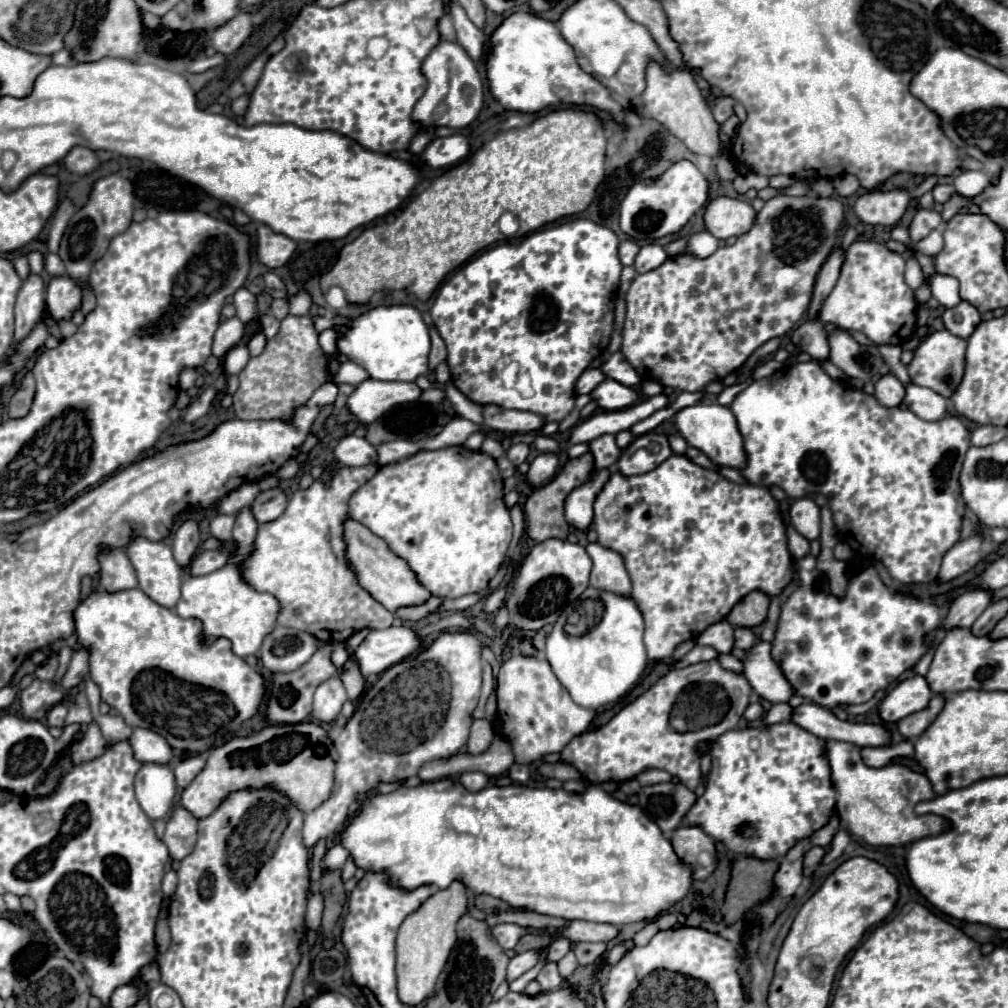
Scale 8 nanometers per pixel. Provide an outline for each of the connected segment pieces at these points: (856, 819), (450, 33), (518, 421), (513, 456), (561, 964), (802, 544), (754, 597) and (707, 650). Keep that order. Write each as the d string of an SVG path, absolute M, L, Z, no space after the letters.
M826 739L824 753L830 763L830 781L832 781L834 789L838 791L836 815L840 819L840 825L844 829L848 829L852 835L856 835L858 839L866 841L868 845L908 845L912 841L918 841L918 839L924 839L930 835L938 835L946 827L946 821L938 815L916 815L914 813L916 803L934 799L934 791L932 791L932 785L926 775L914 773L904 765L886 765L880 769L872 769L862 761L860 747L852 745L852 743L844 743L844 741Z
M444 13L442 19L438 21L438 31L440 31L440 35L442 35L444 39L450 39L450 41L456 39L456 35L454 35L454 27L452 27L452 19L450 19L448 13Z
M484 405L482 415L486 415L486 427L502 433L536 433L546 425L546 419L542 419L540 415L516 409L502 409L498 405Z
M520 443L520 445L512 445L512 447L506 451L506 457L508 457L516 467L518 467L520 463L526 461L528 453L530 453L530 447L524 445L524 443Z
M570 950L566 956L557 962L558 971L562 977L567 977L576 969L577 964L574 951Z
M788 525L788 549L794 559L800 559L810 553L810 543L806 537L802 537L792 525Z
M752 591L742 601L736 603L736 607L728 613L726 619L732 625L756 627L756 625L760 625L760 623L766 621L766 617L768 617L768 605L770 605L770 597L766 593Z
M696 645L690 653L686 653L682 659L678 661L670 661L672 667L688 667L688 665L694 665L694 663L702 663L702 661L710 661L710 659L716 659L718 653L716 649L712 647L706 647L706 645Z

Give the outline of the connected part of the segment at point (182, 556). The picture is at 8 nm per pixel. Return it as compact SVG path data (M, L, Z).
M186 519L186 521L174 531L174 539L172 539L172 553L174 553L174 559L178 561L180 567L188 567L188 563L192 561L198 545L200 545L198 521Z

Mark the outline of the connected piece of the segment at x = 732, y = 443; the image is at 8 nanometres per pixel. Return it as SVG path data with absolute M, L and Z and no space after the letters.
M698 403L692 407L684 407L674 415L674 425L676 425L678 433L686 439L688 445L706 453L716 465L728 465L728 467L736 467L736 469L742 469L746 465L742 435L736 427L734 415L728 407L724 407L720 403L710 403L710 405Z

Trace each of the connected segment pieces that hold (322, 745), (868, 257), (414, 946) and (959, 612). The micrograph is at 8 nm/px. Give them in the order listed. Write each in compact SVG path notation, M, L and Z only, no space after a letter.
M316 723L298 725L268 725L250 737L234 737L232 741L208 751L206 767L182 791L180 805L194 815L194 819L208 817L220 801L236 789L272 785L288 795L304 813L322 805L334 785L334 765L338 761L336 749L328 733Z
M854 241L846 251L840 279L826 297L818 319L848 331L860 331L876 345L902 345L914 333L918 307L914 291L904 283L904 267L904 257L890 251L886 245Z
M454 881L448 889L436 891L422 907L408 915L400 925L396 939L396 989L398 999L404 1005L416 1007L428 999L434 991L436 979L446 965L452 945L456 943L456 921L466 913L466 889L462 883Z
M976 587L962 593L960 597L954 599L954 605L948 609L942 625L946 629L972 627L974 621L982 615L982 611L990 605L992 597L994 597L994 591L990 591L988 587Z

